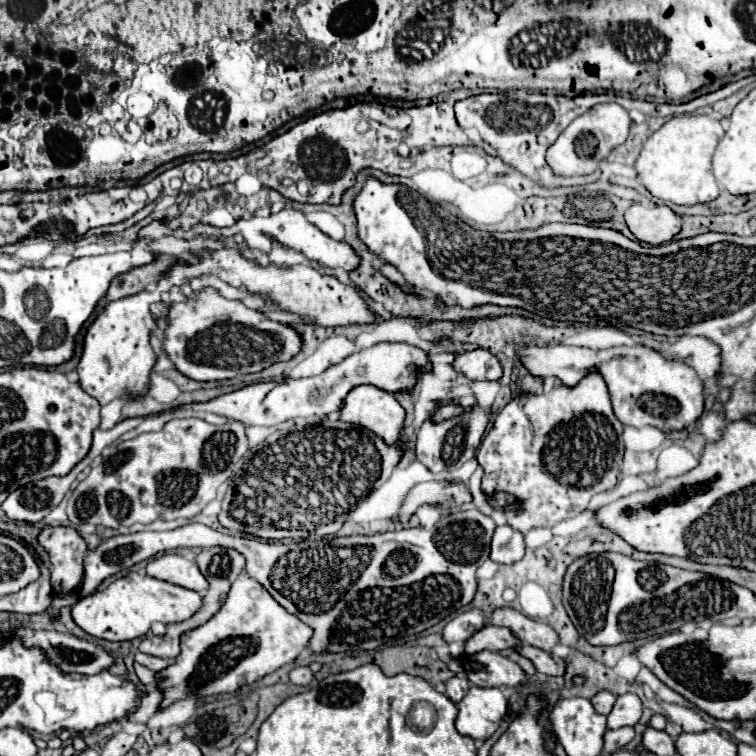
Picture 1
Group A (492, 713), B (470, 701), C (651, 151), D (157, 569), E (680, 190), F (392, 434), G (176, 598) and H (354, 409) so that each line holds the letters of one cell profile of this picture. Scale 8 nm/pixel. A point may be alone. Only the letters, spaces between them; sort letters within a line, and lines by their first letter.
A B
C E
D
F H
G

